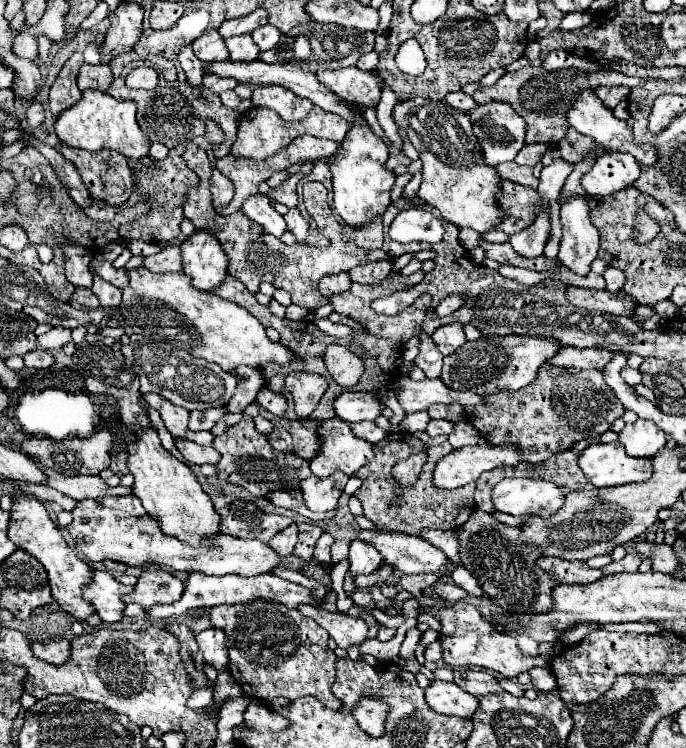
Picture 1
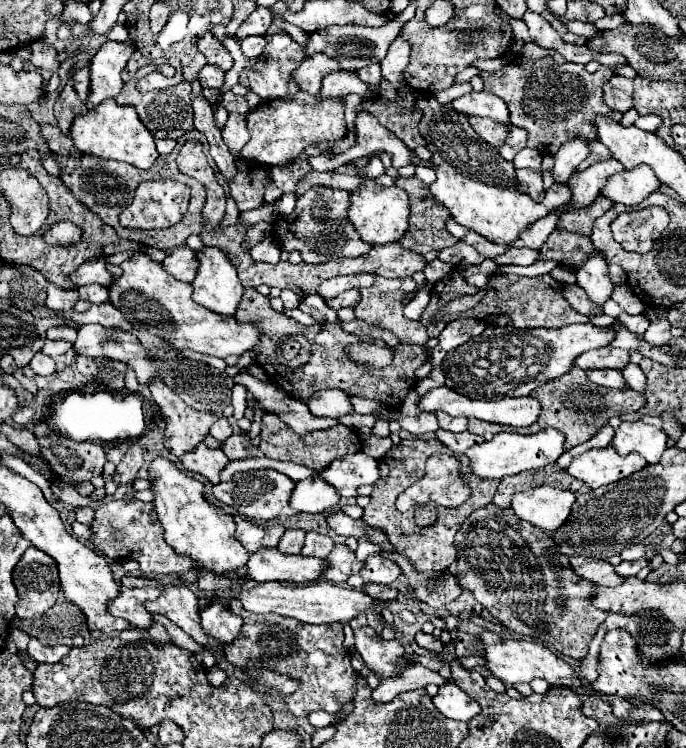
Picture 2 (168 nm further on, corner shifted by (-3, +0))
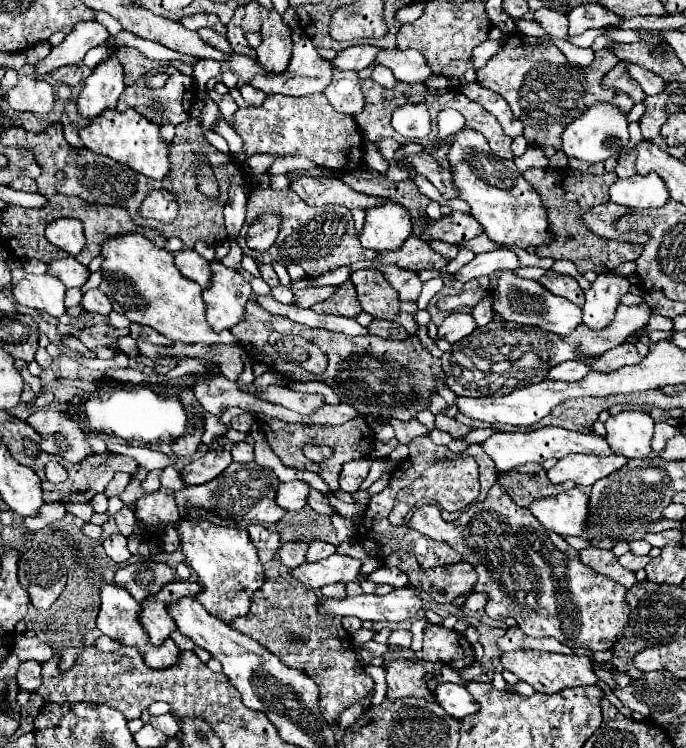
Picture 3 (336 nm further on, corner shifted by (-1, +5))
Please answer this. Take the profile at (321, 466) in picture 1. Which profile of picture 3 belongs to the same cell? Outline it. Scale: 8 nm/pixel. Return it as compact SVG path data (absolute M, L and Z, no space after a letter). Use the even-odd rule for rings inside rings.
M359 459L359 461L345 463L343 471L341 471L341 477L339 477L341 489L347 491L347 493L355 493L361 487L361 483L365 481L365 477L369 473L369 465L371 465L369 459Z

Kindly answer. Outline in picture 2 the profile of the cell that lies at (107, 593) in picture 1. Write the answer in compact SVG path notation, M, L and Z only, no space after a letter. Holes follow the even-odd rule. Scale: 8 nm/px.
M119 586L119 596L115 596L115 600L111 600L107 610L113 616L119 616L119 618L127 620L131 626L141 626L141 628L151 626L151 614L135 598L135 592L131 588Z

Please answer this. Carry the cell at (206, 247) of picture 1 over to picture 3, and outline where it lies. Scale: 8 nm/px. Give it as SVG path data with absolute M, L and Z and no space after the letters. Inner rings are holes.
M211 263L211 285L203 291L207 321L215 331L231 329L245 317L245 303L251 297L251 285L235 269L223 263Z

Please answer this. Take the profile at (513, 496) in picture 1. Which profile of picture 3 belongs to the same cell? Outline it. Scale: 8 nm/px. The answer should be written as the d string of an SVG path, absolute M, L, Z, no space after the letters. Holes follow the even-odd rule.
M579 487L559 493L557 497L537 499L529 505L529 511L557 535L583 535L589 515L589 495Z

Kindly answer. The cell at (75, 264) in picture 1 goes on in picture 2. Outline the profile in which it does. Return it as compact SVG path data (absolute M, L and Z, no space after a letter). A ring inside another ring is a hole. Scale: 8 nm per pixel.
M87 284L87 286L79 288L79 296L93 304L101 304L101 302L107 302L107 288L99 286L99 284Z

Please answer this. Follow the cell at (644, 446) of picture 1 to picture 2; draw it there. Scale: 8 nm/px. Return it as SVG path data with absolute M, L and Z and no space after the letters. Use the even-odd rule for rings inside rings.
M621 422L621 426L615 430L615 436L611 440L611 446L619 454L637 452L641 454L649 464L655 464L667 442L667 434L655 426L643 424L643 422Z

